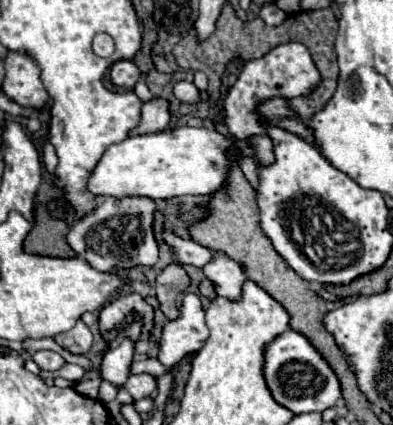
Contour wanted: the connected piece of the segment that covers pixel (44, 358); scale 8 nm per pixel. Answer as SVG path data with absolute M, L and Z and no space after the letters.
M38 350L32 354L32 360L40 366L40 370L58 370L64 364L64 358L50 350Z

